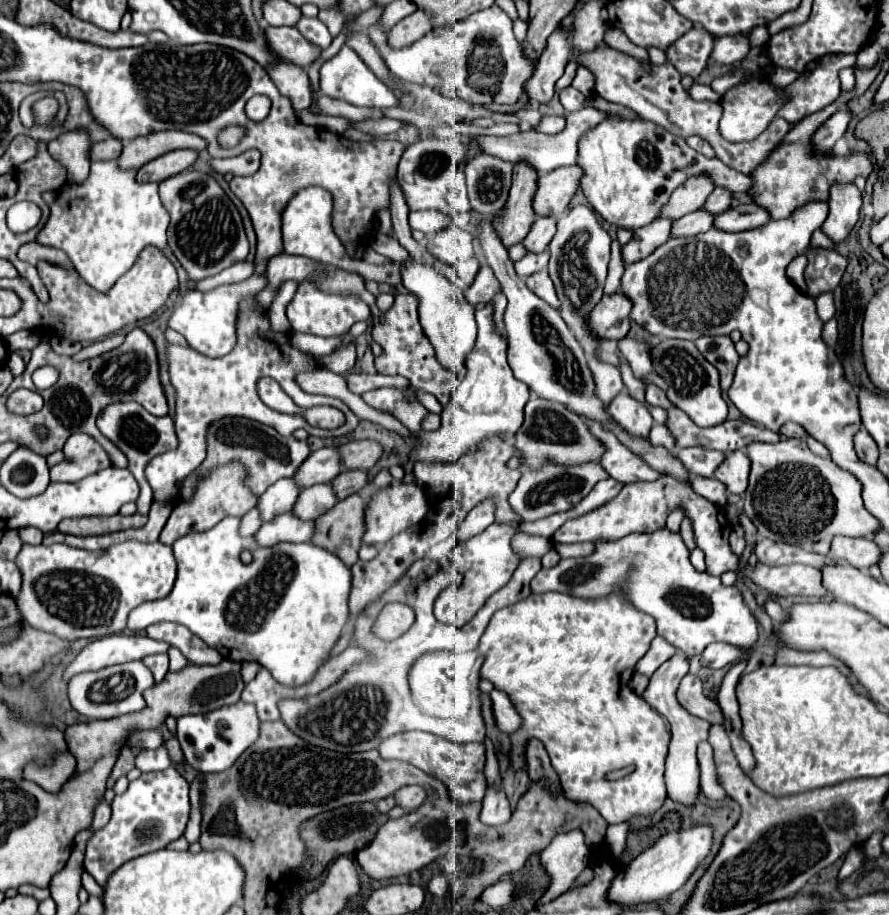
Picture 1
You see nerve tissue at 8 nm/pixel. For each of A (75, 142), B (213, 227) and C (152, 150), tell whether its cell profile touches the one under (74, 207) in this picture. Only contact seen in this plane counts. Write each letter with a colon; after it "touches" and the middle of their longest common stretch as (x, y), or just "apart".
A: touches (82, 180)
B: touches (166, 211)
C: touches (122, 168)

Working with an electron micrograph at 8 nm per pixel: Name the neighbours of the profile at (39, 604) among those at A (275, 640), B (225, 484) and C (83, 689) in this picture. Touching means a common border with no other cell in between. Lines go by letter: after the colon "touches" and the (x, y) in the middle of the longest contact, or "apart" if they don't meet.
A: touches (161, 597)
B: touches (164, 543)
C: apart

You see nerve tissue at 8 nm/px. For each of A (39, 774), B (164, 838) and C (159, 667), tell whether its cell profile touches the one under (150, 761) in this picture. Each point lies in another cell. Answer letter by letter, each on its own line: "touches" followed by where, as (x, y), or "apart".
A: apart
B: touches (156, 771)
C: apart

